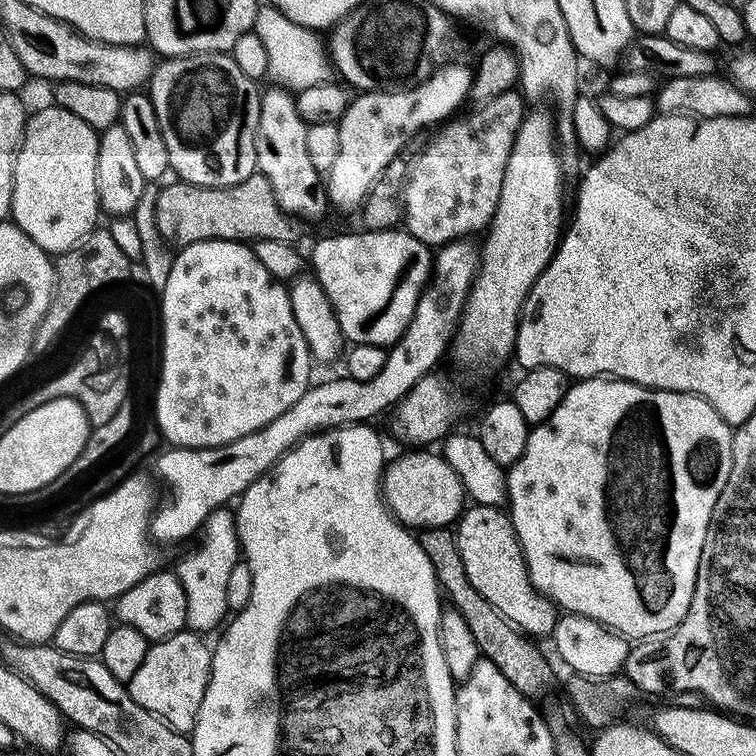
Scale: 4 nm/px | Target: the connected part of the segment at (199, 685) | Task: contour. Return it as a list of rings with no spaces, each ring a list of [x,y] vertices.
[[[191,630],[176,632],[165,640],[155,641],[149,647],[142,666],[134,678],[126,681],[128,693],[146,710],[150,710],[160,720],[166,721],[171,728],[191,733],[198,718],[198,706],[206,694],[208,679],[212,673],[212,648],[201,633]]]

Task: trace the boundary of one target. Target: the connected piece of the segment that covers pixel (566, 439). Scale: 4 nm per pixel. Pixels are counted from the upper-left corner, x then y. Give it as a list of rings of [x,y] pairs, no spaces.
[[[605,375],[577,379],[569,387],[566,398],[558,402],[558,410],[554,410],[554,414],[550,414],[546,422],[535,425],[529,431],[522,458],[518,458],[518,462],[507,469],[506,511],[512,518],[530,574],[530,582],[557,609],[604,624],[632,642],[663,636],[678,627],[682,618],[686,618],[686,610],[690,610],[690,598],[694,598],[698,558],[702,558],[702,542],[706,542],[706,530],[710,526],[718,494],[722,494],[722,486],[726,486],[726,478],[730,478],[733,431],[733,425],[726,423],[714,410],[714,406],[688,392],[643,388],[641,384],[632,384],[629,380],[617,380]]]

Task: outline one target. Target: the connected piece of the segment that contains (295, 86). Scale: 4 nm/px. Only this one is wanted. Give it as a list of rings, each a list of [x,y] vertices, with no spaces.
[[[271,4],[261,5],[257,9],[253,31],[264,43],[266,55],[269,56],[267,77],[279,87],[297,93],[333,79],[334,69],[321,37],[319,40],[315,31],[294,23]]]

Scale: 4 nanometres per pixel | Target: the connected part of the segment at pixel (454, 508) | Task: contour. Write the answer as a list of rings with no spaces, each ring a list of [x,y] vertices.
[[[408,450],[405,456],[389,463],[382,473],[382,491],[388,511],[409,530],[428,528],[447,528],[459,521],[466,507],[466,493],[454,466],[444,460],[443,455],[432,453],[432,450]]]

